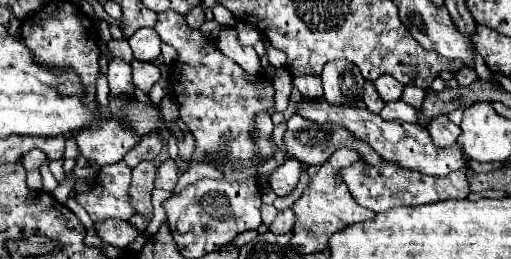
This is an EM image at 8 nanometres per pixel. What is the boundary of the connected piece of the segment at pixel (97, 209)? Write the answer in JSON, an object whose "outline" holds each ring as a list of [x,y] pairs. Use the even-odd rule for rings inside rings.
{"outline":[[[125,162],[107,164],[99,170],[89,192],[79,192],[75,198],[87,210],[93,222],[119,218],[129,220],[135,208],[129,202],[131,168]]]}

